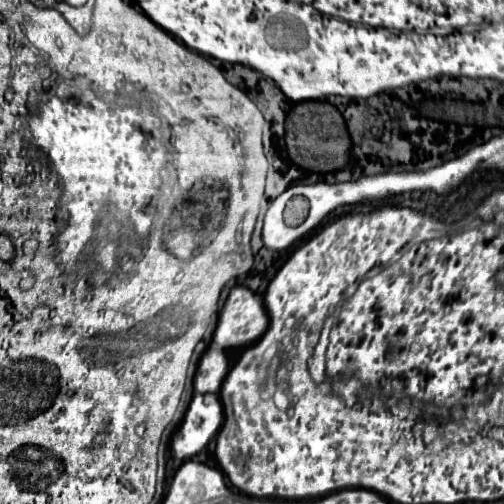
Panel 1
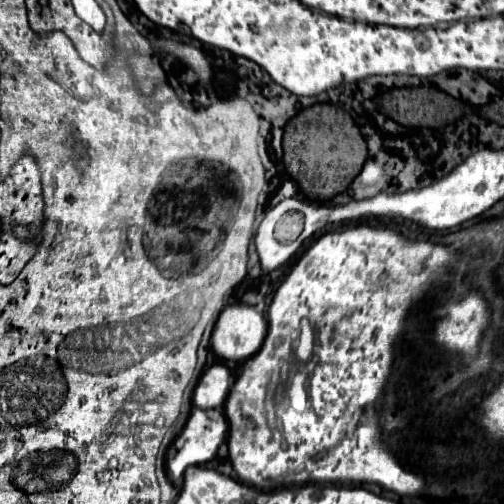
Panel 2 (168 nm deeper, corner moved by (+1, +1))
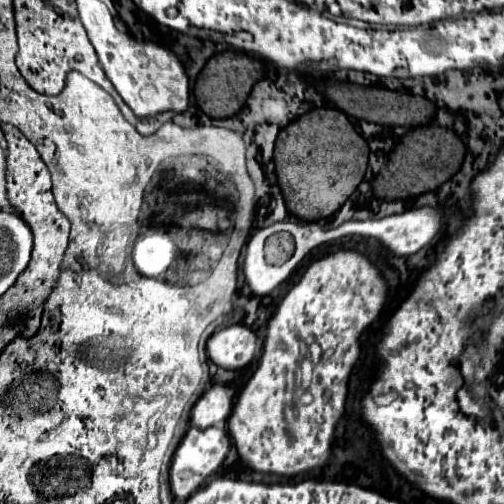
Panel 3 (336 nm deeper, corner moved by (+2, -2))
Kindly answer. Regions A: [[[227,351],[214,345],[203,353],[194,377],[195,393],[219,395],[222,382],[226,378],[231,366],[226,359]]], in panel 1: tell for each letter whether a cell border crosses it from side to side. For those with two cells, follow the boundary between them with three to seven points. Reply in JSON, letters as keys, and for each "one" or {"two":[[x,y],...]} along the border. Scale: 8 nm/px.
{"A":"one"}

